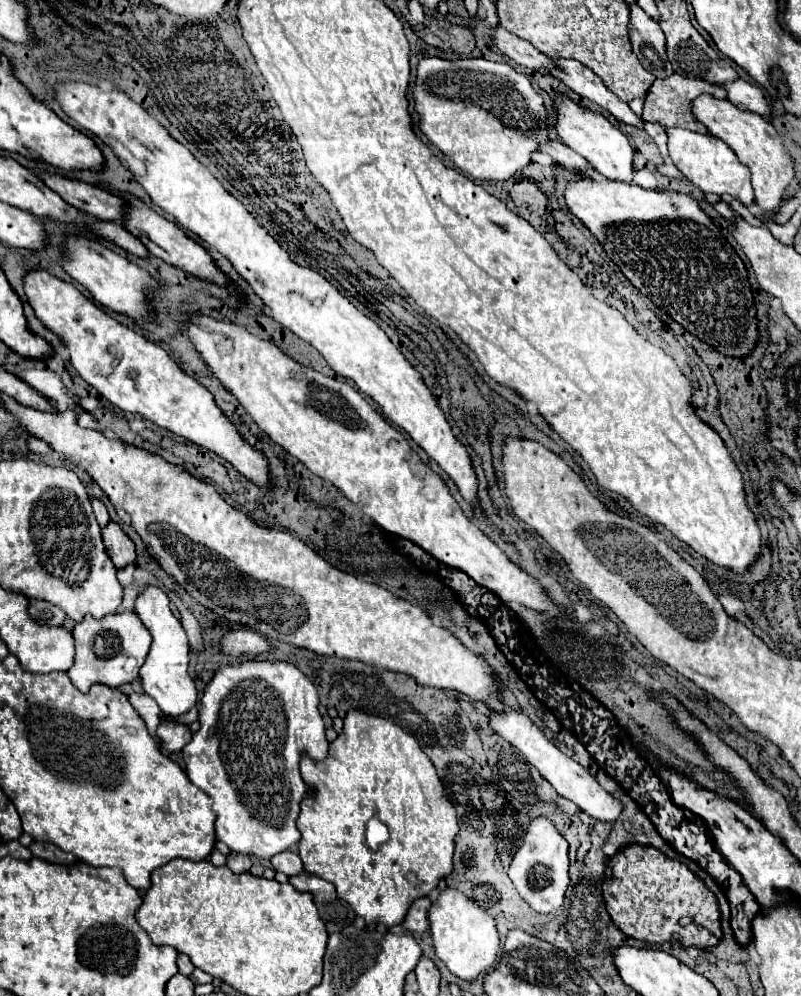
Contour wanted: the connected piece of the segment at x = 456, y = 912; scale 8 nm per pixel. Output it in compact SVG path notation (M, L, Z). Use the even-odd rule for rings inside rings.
M439 889L429 909L429 923L435 953L453 975L461 979L475 979L477 975L487 973L495 967L499 957L499 935L495 929L495 921L459 889Z

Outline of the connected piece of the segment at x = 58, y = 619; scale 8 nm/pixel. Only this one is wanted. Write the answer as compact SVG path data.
M29 599L29 617L47 627L59 627L65 621L65 613L43 599Z

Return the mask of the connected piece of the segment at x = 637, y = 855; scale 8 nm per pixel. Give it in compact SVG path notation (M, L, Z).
M629 843L607 863L603 875L603 899L611 921L627 935L645 943L675 943L709 949L719 943L719 905L687 865L665 857L659 849Z

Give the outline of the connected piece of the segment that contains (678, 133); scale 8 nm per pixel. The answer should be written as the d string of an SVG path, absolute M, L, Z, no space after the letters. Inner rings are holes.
M667 127L665 129L669 137L669 157L673 165L701 191L723 195L729 193L737 197L745 207L753 201L753 189L751 189L751 175L749 169L735 157L733 149L723 143L721 139L709 135L709 133L695 133L681 127Z

